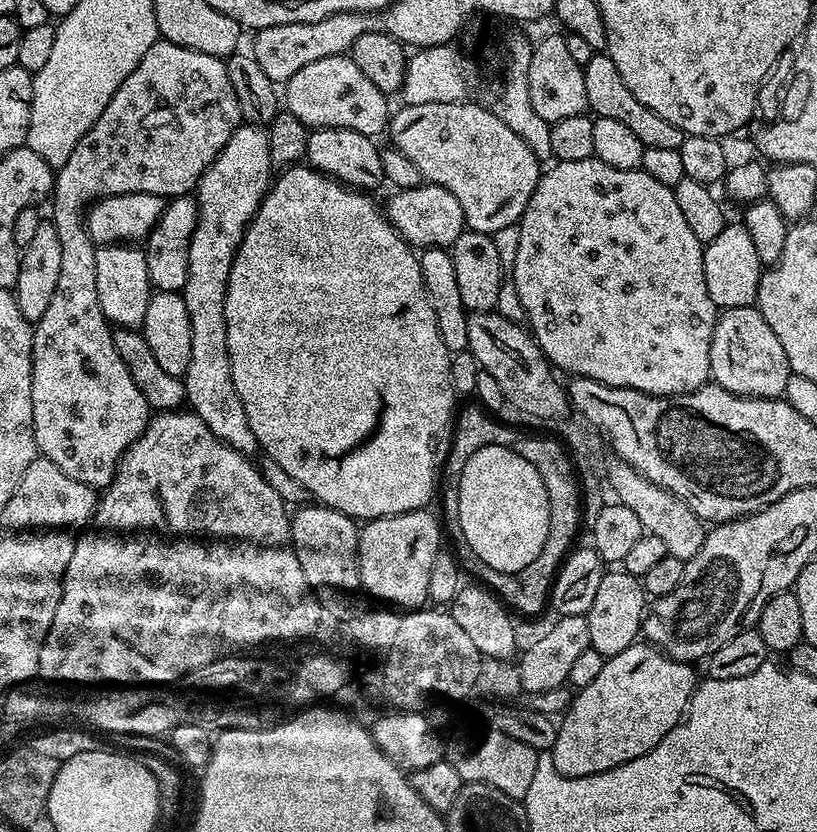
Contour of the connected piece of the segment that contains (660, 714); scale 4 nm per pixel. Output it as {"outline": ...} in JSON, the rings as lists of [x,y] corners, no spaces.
{"outline":[[[647,642],[634,643],[622,650],[622,654],[607,657],[594,682],[573,695],[572,703],[559,721],[556,741],[550,749],[554,770],[558,770],[560,776],[570,778],[593,776],[654,750],[654,746],[658,746],[658,742],[662,742],[662,738],[674,730],[688,710],[688,703],[698,683],[698,675],[692,668],[695,667],[691,663],[673,660]]]}

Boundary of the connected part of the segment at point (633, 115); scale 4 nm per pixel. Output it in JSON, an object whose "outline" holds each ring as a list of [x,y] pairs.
{"outline":[[[607,54],[592,55],[590,62],[586,62],[582,67],[586,78],[586,102],[596,116],[614,118],[618,122],[623,122],[641,140],[645,148],[658,146],[662,150],[680,149],[686,135],[684,131],[674,126],[674,122],[666,122],[662,114],[654,114],[650,106],[638,102],[630,86],[622,82],[622,74],[618,74],[618,66],[614,66],[614,62]]]}

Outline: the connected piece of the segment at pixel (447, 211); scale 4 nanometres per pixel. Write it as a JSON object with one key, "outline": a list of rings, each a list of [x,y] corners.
{"outline":[[[421,182],[413,188],[401,188],[391,193],[393,196],[386,204],[388,221],[398,230],[398,234],[413,249],[448,248],[466,230],[464,215],[462,214],[462,202],[437,184]]]}

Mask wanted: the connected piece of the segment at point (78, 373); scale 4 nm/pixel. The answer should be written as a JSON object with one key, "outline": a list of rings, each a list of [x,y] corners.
{"outline":[[[161,38],[156,41],[154,46],[150,46],[150,50],[146,50],[142,62],[138,62],[138,66],[134,66],[134,70],[130,70],[130,78],[126,78],[126,82],[122,82],[122,86],[118,86],[118,90],[110,98],[106,110],[102,110],[102,118],[98,118],[98,122],[94,122],[91,130],[82,134],[82,142],[78,142],[78,146],[74,146],[74,151],[71,152],[66,166],[55,169],[54,187],[50,200],[50,205],[52,204],[50,222],[58,230],[58,242],[62,246],[62,270],[58,273],[58,286],[54,290],[54,298],[50,298],[50,306],[46,309],[46,314],[42,314],[42,318],[34,325],[30,398],[34,406],[34,438],[39,455],[46,457],[50,462],[54,462],[54,466],[58,466],[58,470],[63,470],[66,474],[70,474],[70,478],[74,478],[86,486],[103,490],[112,483],[120,459],[124,457],[124,451],[131,447],[134,441],[144,433],[150,419],[150,409],[146,398],[142,394],[142,390],[138,390],[138,386],[134,386],[134,378],[130,378],[130,370],[126,370],[126,362],[122,362],[118,350],[114,350],[113,329],[102,314],[102,306],[98,306],[98,282],[94,279],[94,254],[97,245],[88,231],[86,209],[90,202],[123,192],[145,192],[165,198],[189,195],[195,189],[196,183],[202,178],[202,174],[210,166],[210,162],[214,162],[214,158],[218,158],[222,146],[226,146],[226,142],[230,142],[230,134],[234,134],[234,130],[239,128],[241,123],[238,94],[234,94],[234,86],[230,82],[227,63],[219,56],[202,54],[198,50],[183,48],[174,42]]]}

